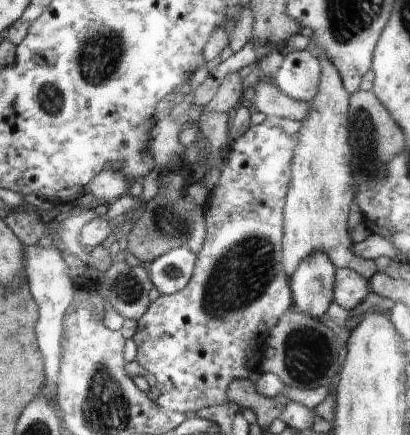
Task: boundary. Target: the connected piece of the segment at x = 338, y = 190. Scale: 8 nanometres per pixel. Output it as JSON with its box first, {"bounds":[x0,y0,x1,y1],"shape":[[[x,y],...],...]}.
{"bounds":[284,43,378,279],"shape":[[[314,43],[310,45],[308,51],[320,59],[323,73],[319,93],[311,99],[310,113],[301,121],[301,129],[296,133],[298,145],[294,148],[291,165],[288,207],[284,207],[284,271],[293,276],[312,254],[324,252],[337,269],[348,268],[359,272],[364,279],[371,279],[378,273],[374,260],[356,255],[346,231],[350,205],[354,201],[352,157],[356,163],[356,147],[352,147],[352,93],[343,86],[342,77],[333,64],[321,57]]]}

